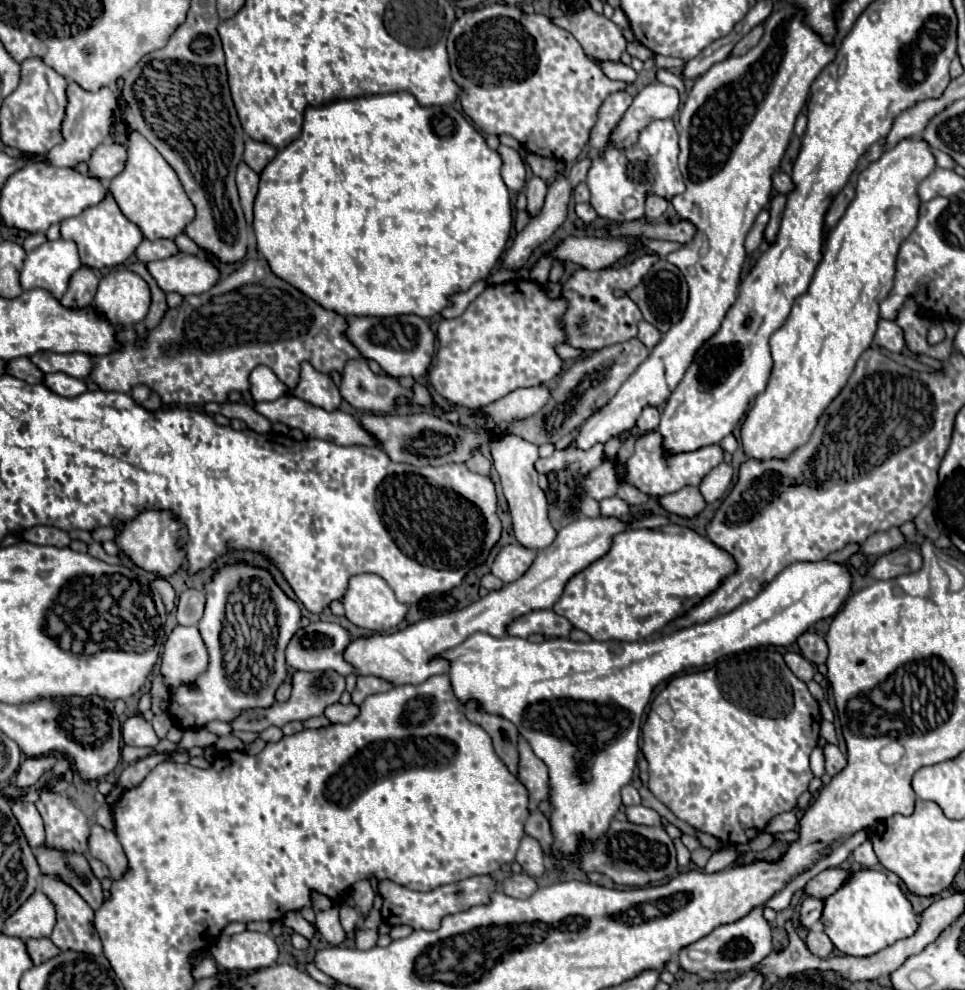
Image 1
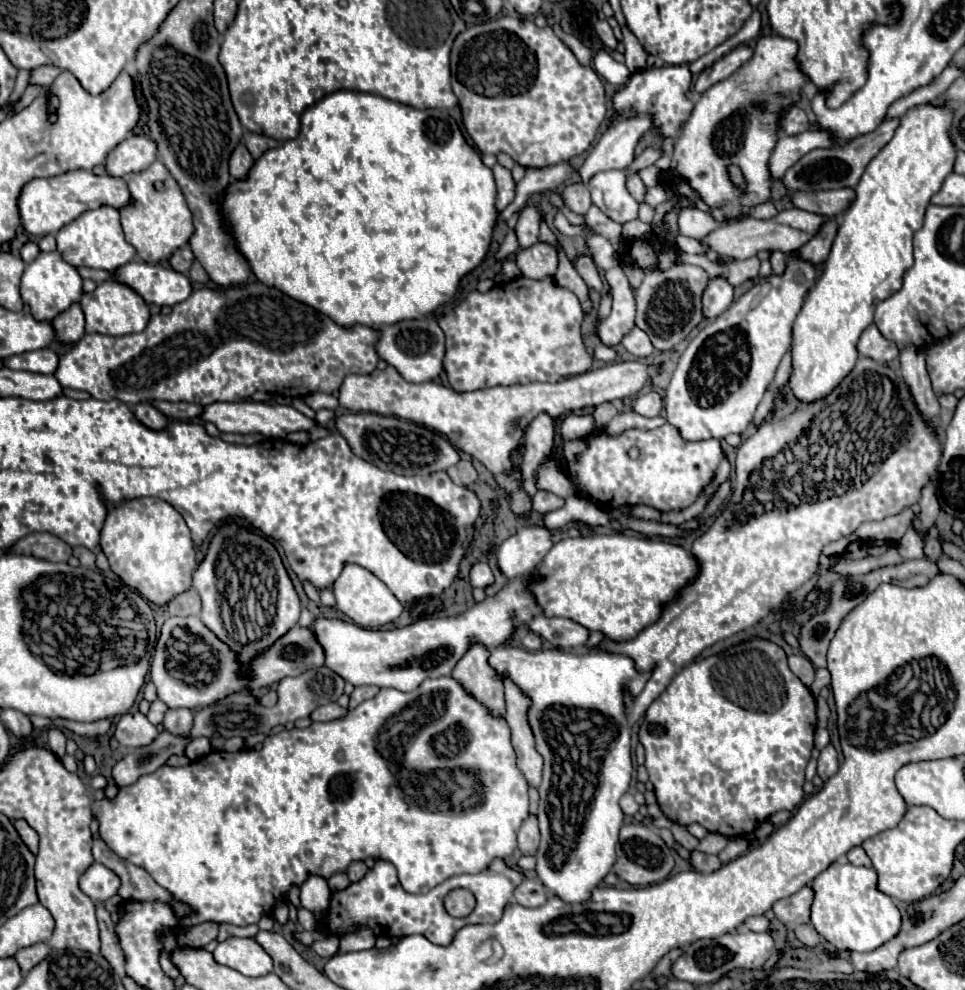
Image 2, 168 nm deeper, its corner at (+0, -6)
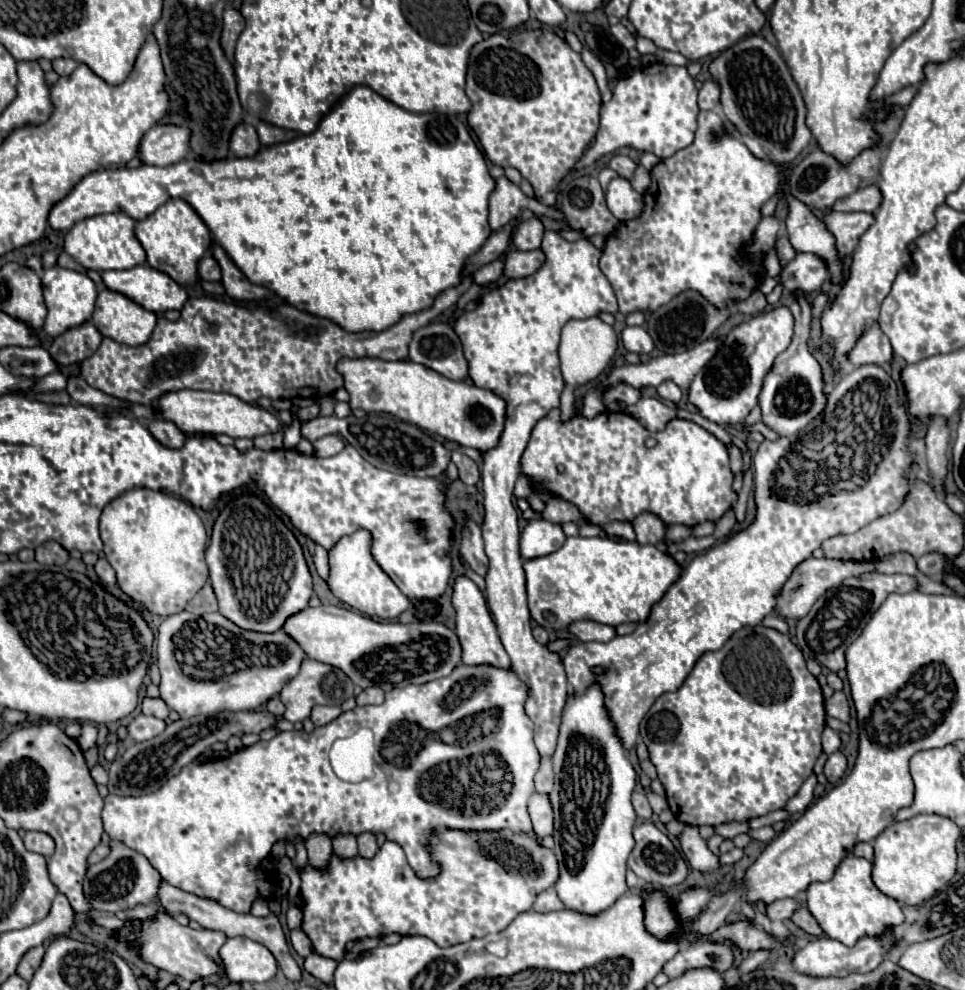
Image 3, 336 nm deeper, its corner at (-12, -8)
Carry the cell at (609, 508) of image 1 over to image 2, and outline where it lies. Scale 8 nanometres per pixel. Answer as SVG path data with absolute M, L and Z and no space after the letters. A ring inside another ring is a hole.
M538 491L532 497L532 509L538 513L548 513L548 511L554 511L562 505L564 505L564 499L556 497L554 493L548 493L548 491Z

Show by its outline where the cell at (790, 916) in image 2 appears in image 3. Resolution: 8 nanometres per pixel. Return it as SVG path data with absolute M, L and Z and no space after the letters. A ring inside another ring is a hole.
M780 899L780 901L774 901L772 905L768 905L768 919L790 919L802 905L806 905L802 899Z

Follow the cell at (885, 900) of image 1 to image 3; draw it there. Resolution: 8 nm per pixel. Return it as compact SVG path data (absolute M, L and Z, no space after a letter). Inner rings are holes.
M848 855L840 867L836 869L834 877L826 883L812 883L806 891L806 903L814 919L820 923L822 931L848 947L852 947L856 941L864 937L882 937L886 931L898 927L904 923L902 907L896 899L880 893L870 877L872 863Z

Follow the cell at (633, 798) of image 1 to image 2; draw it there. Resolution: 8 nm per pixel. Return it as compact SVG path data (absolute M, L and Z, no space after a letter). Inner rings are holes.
M626 793L622 799L620 799L620 807L622 807L622 811L628 815L628 817L634 817L636 813L638 813L638 803L636 803L636 799L632 797L632 793Z

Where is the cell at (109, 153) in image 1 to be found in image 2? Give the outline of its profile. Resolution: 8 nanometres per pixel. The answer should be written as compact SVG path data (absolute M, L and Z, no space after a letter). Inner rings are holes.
M130 135L116 145L106 161L106 169L114 177L128 177L130 173L144 171L156 161L156 143L146 135Z

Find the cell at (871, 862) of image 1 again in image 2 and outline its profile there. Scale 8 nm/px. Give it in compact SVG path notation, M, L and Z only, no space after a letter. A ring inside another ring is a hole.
M852 847L852 849L846 853L846 857L848 857L848 861L850 861L852 865L864 865L864 867L870 867L870 865L872 865L870 859L868 859L868 855L866 855L866 851L864 851L862 847Z

